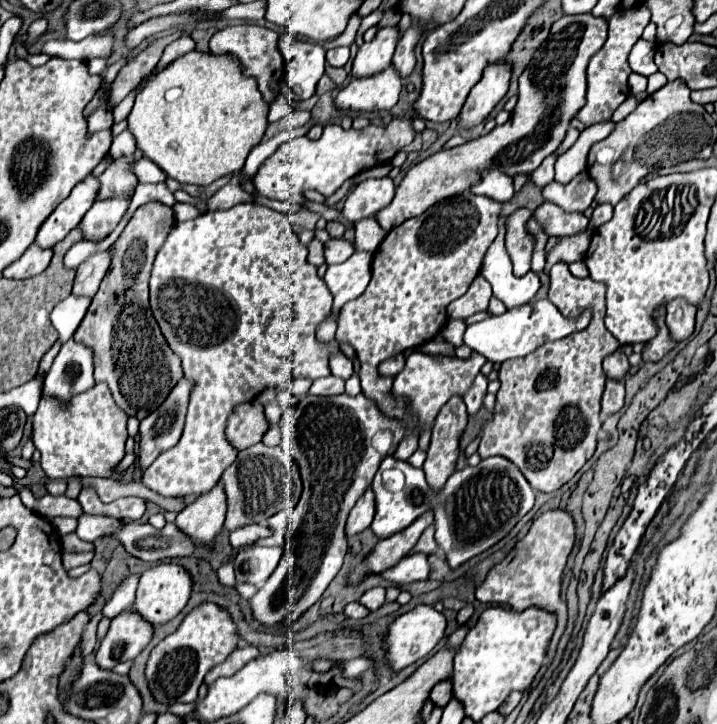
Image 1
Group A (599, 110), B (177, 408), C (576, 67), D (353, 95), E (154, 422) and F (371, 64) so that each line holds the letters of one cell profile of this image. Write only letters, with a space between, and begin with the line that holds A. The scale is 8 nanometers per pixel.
A
B E
C
D
F

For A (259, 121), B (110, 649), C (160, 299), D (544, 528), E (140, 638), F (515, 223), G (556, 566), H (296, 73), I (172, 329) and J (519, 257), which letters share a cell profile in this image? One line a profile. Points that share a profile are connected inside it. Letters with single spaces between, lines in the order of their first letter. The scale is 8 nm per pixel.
A
B E
C I
D G
F J
H

